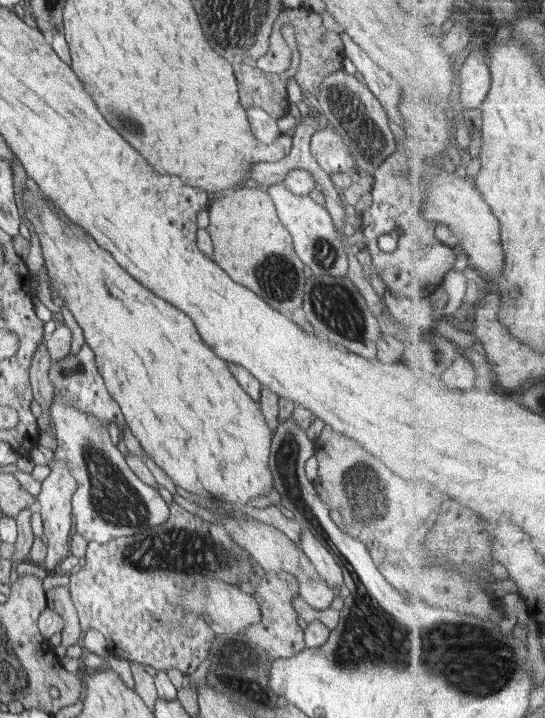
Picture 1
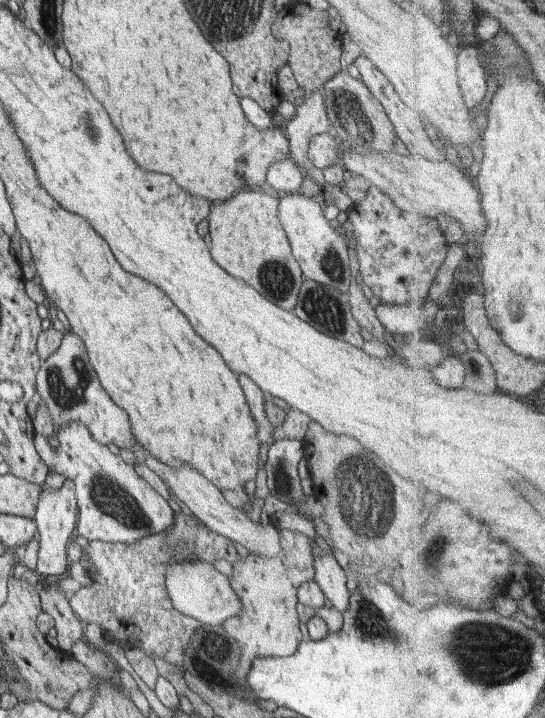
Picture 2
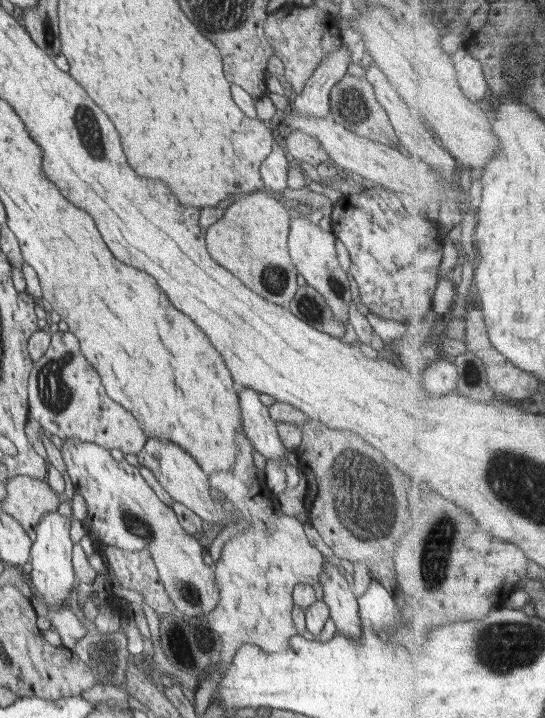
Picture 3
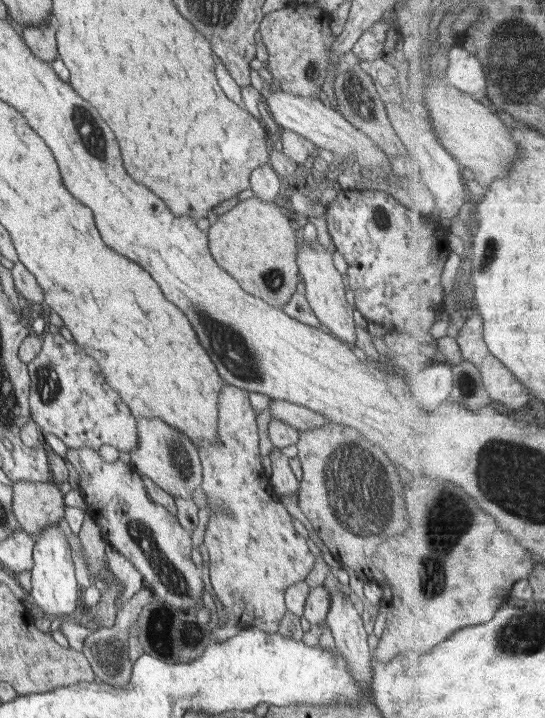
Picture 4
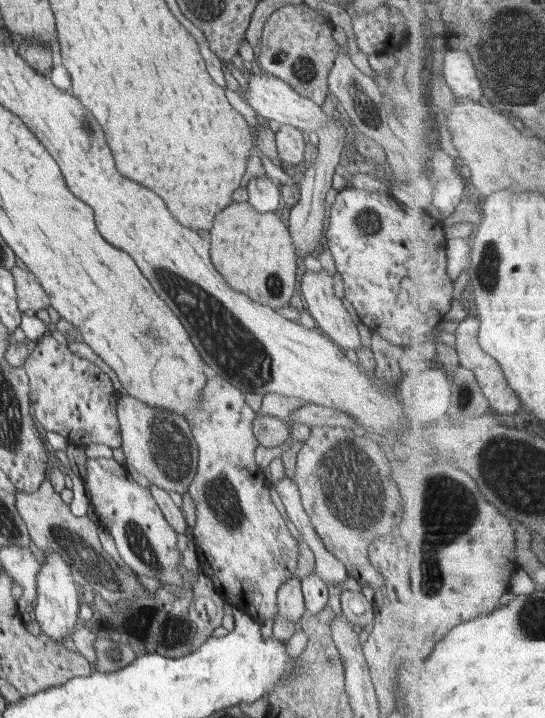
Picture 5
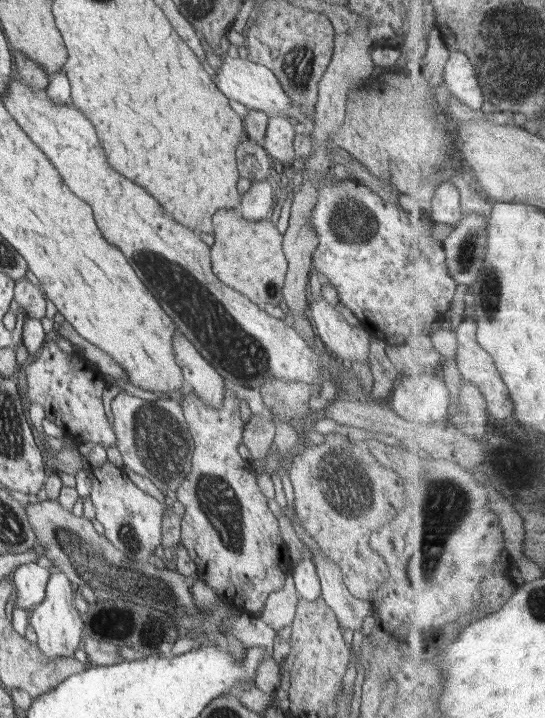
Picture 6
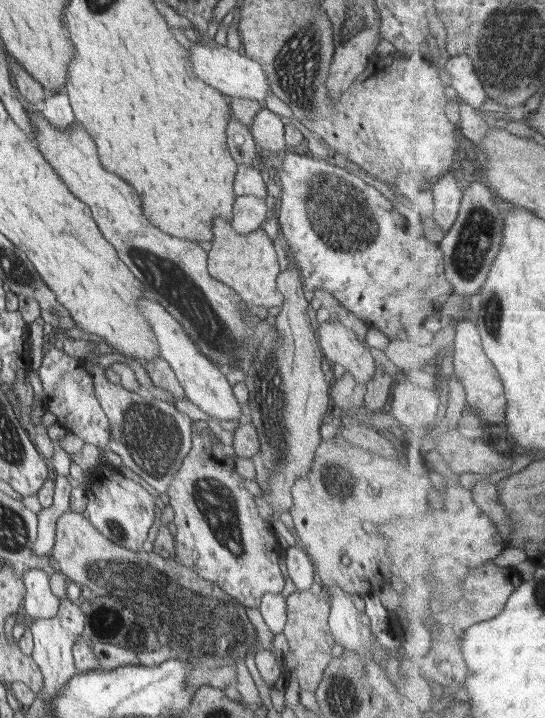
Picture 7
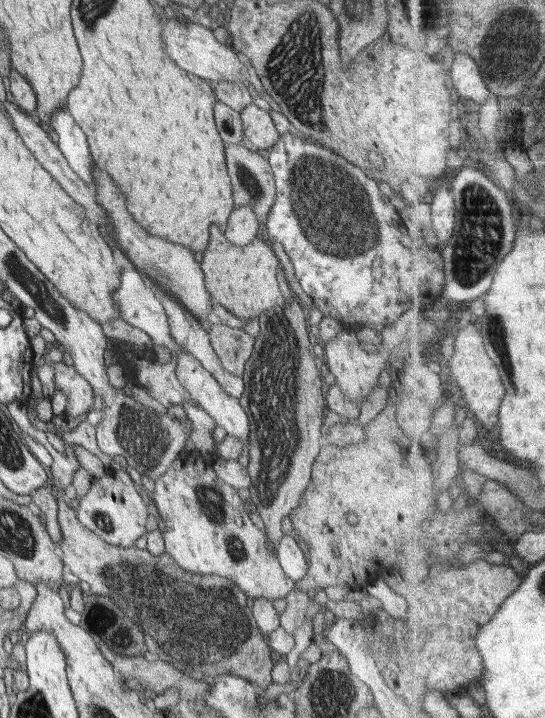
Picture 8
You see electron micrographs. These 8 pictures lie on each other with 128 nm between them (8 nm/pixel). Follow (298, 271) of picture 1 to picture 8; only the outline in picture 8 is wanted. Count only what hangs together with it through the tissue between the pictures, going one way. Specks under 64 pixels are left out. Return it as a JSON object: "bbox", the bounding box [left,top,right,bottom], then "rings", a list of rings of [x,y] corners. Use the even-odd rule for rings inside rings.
{"bbox":[201,224,286,330],"rings":[[[213,224],[210,227],[209,245],[205,251],[206,253],[202,258],[201,267],[204,273],[204,280],[206,281],[206,290],[208,290],[210,298],[238,318],[250,320],[251,330],[254,330],[252,322],[258,320],[262,312],[276,306],[282,307],[286,305],[284,296],[282,296],[280,286],[278,285],[278,268],[281,264],[268,241],[254,238],[254,240],[245,244],[244,247],[238,246],[229,241],[229,238],[220,230],[217,224]]]}

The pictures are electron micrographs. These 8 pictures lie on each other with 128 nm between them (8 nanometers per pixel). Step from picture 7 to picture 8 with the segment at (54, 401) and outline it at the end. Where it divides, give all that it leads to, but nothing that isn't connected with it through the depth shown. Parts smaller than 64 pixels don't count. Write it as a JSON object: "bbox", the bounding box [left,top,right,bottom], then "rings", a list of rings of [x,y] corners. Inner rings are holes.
{"bbox":[45,359,94,418],"rings":[[[45,359],[45,362],[50,363],[49,365],[54,369],[55,388],[62,390],[66,394],[65,414],[76,418],[89,413],[94,404],[94,393],[91,384],[80,373],[76,372],[73,366],[66,366],[63,361],[49,362]]]}

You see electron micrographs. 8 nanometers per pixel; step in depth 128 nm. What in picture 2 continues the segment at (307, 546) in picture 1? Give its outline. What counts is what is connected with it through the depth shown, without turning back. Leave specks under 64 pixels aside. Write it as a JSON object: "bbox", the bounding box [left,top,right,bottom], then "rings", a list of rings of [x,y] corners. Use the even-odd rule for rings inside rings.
{"bbox":[312,541,351,612],"rings":[[[315,541],[312,543],[315,581],[320,585],[325,598],[333,607],[344,612],[349,605],[351,590],[348,589],[348,577],[344,568],[333,554],[322,549]]]}

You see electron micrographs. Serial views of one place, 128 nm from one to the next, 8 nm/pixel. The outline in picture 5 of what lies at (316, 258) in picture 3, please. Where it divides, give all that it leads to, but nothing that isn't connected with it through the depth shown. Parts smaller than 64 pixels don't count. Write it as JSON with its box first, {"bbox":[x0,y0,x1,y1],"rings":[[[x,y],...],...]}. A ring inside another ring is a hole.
{"bbox":[300,269,362,351],"rings":[[[322,269],[320,272],[305,271],[302,276],[302,286],[300,286],[304,300],[308,306],[307,312],[314,317],[316,326],[324,334],[329,336],[332,342],[340,347],[343,351],[359,350],[362,348],[362,338],[352,320],[348,310],[344,308],[342,300],[334,294],[334,276],[328,270]]]}

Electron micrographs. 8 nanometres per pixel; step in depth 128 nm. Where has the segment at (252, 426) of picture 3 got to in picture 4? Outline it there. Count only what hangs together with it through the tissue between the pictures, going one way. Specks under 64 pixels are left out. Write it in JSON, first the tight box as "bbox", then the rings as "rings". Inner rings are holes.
{"bbox":[269,447,299,500],"rings":[[[278,447],[272,450],[269,458],[272,471],[269,483],[272,484],[274,492],[280,496],[280,500],[293,497],[294,493],[298,493],[299,480],[290,469],[289,458]]]}

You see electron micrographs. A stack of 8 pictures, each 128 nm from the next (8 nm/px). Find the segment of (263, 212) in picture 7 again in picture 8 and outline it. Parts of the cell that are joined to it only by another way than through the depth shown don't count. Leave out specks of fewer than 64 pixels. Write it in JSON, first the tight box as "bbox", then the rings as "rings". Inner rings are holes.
{"bbox":[224,207,258,247],"rings":[[[236,207],[231,212],[224,234],[232,244],[244,247],[256,238],[258,228],[257,214],[250,207]]]}

